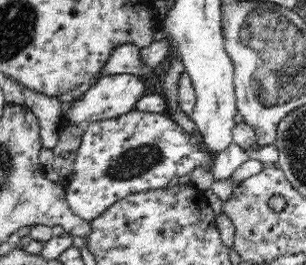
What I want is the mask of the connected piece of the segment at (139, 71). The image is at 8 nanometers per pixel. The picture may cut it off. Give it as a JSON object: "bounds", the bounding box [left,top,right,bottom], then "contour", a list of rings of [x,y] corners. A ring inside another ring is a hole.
{"bounds":[100,42,152,78],"contour":[[[126,42],[126,44],[119,44],[114,47],[103,66],[100,76],[102,78],[102,76],[114,74],[132,74],[139,77],[148,76],[150,72],[152,70],[140,63],[140,48]]]}

